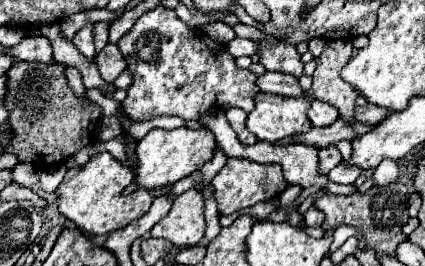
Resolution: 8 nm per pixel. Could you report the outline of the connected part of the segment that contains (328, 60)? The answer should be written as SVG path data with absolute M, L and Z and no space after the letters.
M332 40L326 44L324 52L316 58L316 72L312 76L314 98L324 100L338 108L340 118L350 122L354 120L354 104L358 92L352 84L340 78L340 70L352 56L352 44L348 40Z

